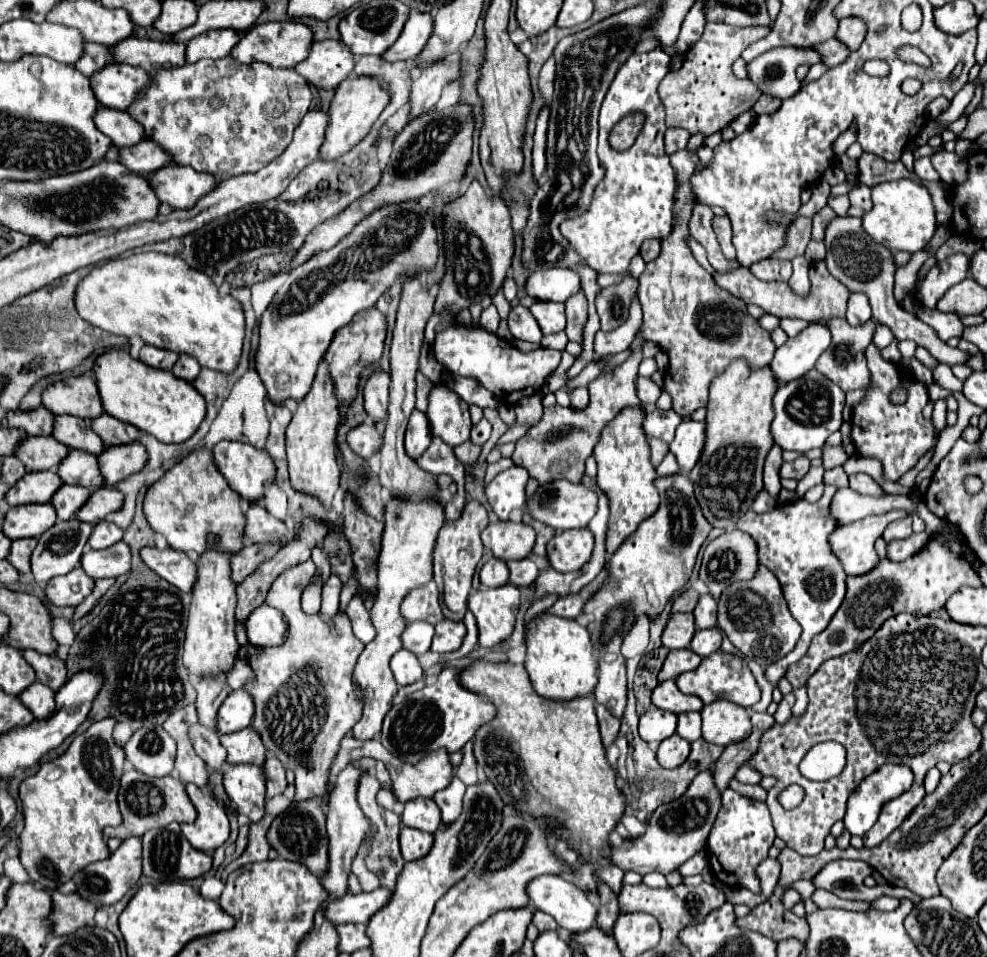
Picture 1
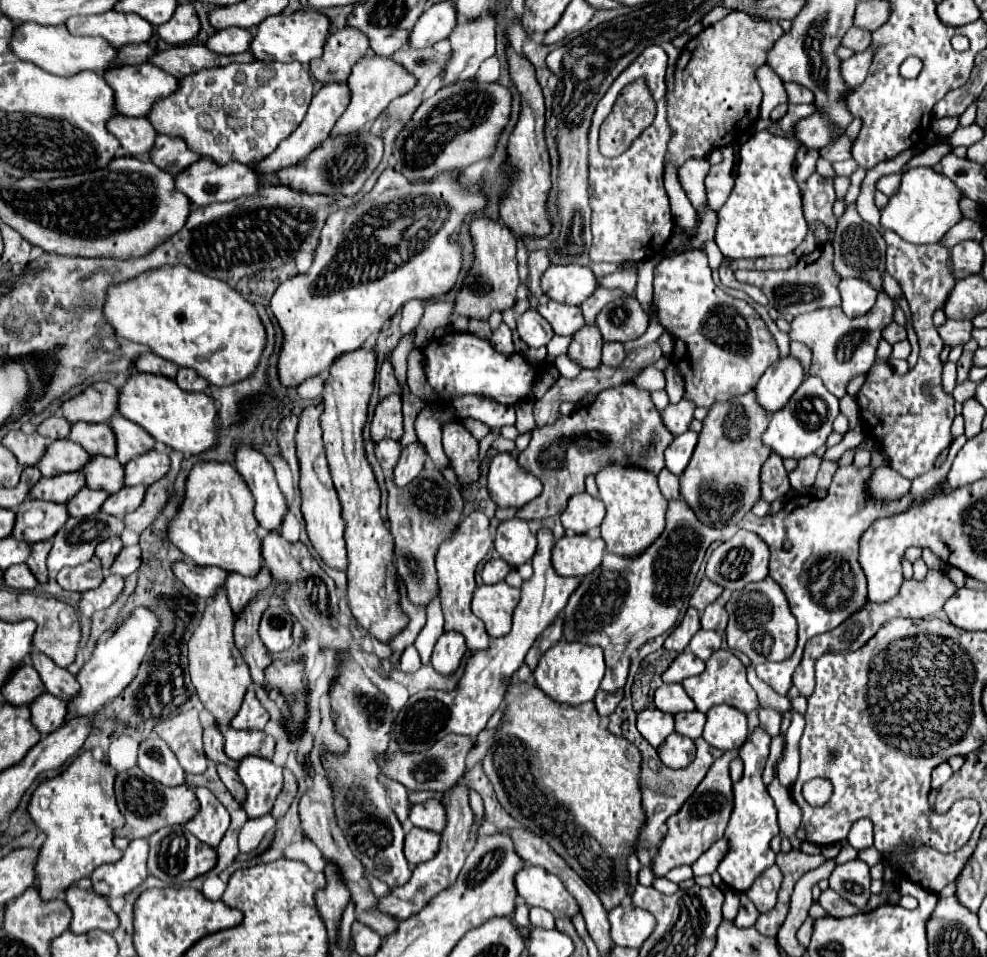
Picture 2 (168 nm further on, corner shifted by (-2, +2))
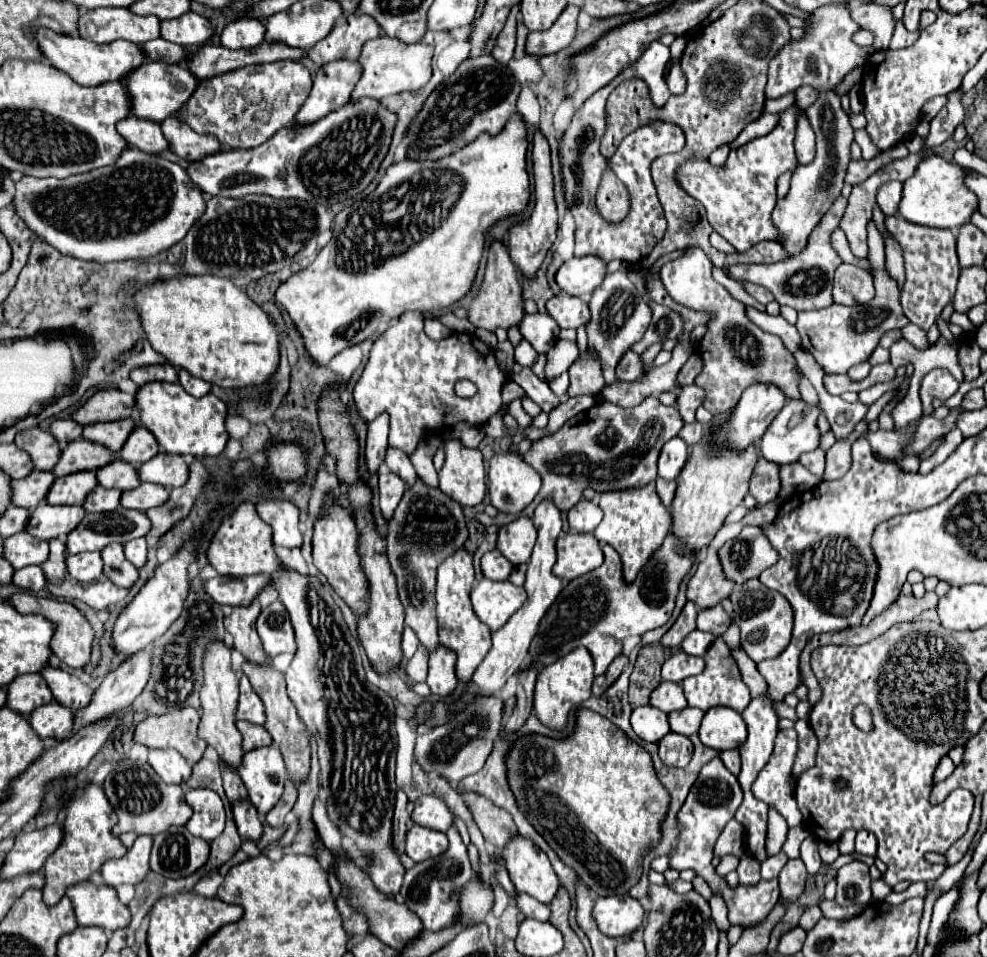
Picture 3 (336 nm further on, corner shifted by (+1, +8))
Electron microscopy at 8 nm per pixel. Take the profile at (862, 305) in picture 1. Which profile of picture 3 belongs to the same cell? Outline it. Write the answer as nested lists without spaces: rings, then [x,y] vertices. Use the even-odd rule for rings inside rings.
[[[841,265],[835,271],[833,301],[839,305],[865,305],[873,299],[873,277],[855,265]]]

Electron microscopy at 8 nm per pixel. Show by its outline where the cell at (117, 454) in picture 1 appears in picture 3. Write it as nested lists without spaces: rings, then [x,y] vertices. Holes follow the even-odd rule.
[[[159,453],[153,457],[153,461],[145,461],[145,465],[141,465],[137,471],[141,481],[157,483],[167,489],[181,487],[187,481],[187,463],[181,455]]]

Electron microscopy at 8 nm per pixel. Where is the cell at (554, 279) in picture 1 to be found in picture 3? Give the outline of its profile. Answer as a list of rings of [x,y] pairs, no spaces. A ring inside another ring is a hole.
[[[593,255],[573,257],[565,261],[557,273],[555,281],[567,295],[591,295],[605,279],[605,261]]]

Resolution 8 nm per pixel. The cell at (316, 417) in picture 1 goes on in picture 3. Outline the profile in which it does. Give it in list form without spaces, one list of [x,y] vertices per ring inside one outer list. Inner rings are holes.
[[[325,493],[323,513],[317,517],[313,525],[313,563],[327,577],[331,587],[345,599],[345,603],[353,609],[355,615],[367,611],[367,579],[359,565],[355,521],[351,513],[345,507],[341,507],[331,493]]]

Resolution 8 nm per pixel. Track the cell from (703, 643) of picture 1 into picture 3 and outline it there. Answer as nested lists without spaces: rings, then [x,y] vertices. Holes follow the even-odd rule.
[[[691,631],[685,641],[681,643],[681,649],[687,655],[705,655],[705,651],[709,649],[709,645],[715,641],[713,633],[705,633],[705,631]]]

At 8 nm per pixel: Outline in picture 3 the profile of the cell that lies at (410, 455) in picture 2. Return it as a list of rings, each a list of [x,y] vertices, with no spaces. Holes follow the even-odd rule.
[[[395,473],[379,475],[379,505],[381,505],[385,519],[393,515],[397,503],[401,501],[403,491],[405,491],[405,481],[401,481]]]

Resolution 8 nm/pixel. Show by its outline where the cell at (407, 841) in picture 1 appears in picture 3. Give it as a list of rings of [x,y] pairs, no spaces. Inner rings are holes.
[[[413,825],[407,831],[407,847],[405,853],[413,861],[425,861],[429,857],[437,857],[447,849],[447,837],[441,831],[433,831],[427,827]]]

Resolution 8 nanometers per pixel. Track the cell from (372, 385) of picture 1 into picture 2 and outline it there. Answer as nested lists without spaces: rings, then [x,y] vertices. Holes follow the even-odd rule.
[[[392,395],[388,399],[382,399],[376,407],[376,413],[372,419],[372,441],[378,443],[384,437],[400,441],[402,435],[404,435],[402,401],[400,401],[400,395]]]

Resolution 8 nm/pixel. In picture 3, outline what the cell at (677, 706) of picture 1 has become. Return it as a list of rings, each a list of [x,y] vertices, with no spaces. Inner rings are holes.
[[[663,681],[661,685],[657,685],[657,689],[651,693],[651,705],[671,713],[671,711],[679,711],[687,707],[687,699],[683,695],[683,689],[679,683],[671,683],[671,681]]]

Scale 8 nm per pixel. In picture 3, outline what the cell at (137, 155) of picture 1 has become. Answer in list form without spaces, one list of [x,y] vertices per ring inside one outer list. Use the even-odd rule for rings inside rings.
[[[167,117],[161,123],[161,129],[169,141],[169,149],[185,161],[197,161],[211,153],[217,153],[221,149],[219,141],[215,137],[199,135],[189,125],[181,123],[177,117]]]

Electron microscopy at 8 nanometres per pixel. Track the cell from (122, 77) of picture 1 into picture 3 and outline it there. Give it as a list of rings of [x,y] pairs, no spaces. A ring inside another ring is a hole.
[[[145,61],[145,65],[141,65],[141,69],[137,69],[137,73],[129,73],[129,77],[125,77],[123,83],[129,89],[131,113],[135,117],[143,117],[143,119],[159,121],[159,123],[165,117],[179,111],[181,105],[191,97],[191,93],[197,87],[197,81],[187,67],[165,65],[163,61]]]

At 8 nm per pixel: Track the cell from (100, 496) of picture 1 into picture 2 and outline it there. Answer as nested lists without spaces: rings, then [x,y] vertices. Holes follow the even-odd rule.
[[[144,485],[122,487],[118,493],[108,497],[108,503],[104,503],[102,511],[116,515],[116,517],[126,517],[128,513],[136,511],[136,507],[140,507],[140,503],[144,501],[144,495],[146,495]]]

